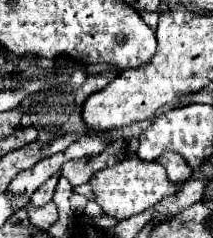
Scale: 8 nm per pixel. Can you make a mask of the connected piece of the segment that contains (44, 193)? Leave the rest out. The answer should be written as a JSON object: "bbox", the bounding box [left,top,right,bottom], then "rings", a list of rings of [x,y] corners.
{"bbox":[31,173,59,205],"rings":[[[55,173],[53,177],[49,177],[31,197],[31,205],[45,205],[53,199],[53,191],[57,187],[57,181],[59,181],[59,173]]]}

